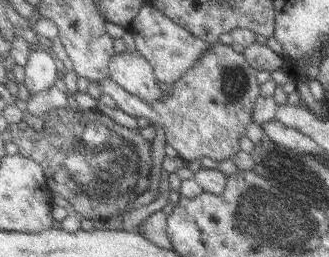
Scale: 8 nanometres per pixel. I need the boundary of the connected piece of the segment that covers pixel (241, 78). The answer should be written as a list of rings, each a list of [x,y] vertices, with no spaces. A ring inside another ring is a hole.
[[[216,42],[199,55],[198,61],[187,68],[181,78],[164,86],[163,98],[145,102],[121,89],[111,80],[97,81],[100,93],[109,95],[115,107],[133,118],[143,117],[159,125],[169,147],[175,149],[176,157],[191,162],[209,157],[213,161],[231,159],[239,151],[239,138],[244,135],[245,125],[251,123],[251,112],[258,96],[258,84],[253,69],[241,54],[230,46]]]

